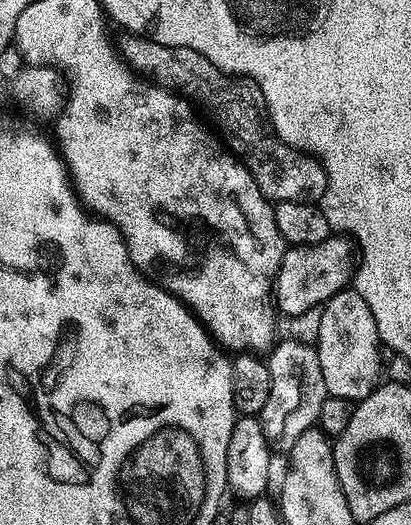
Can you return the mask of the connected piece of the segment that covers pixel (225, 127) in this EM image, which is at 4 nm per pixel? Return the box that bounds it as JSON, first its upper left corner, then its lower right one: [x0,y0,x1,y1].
[119,34,327,202]

